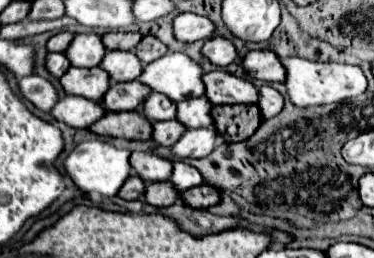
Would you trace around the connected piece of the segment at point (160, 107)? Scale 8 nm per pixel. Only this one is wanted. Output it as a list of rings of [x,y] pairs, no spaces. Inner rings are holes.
[[[150,93],[148,99],[144,101],[144,115],[148,115],[148,119],[152,121],[168,121],[168,119],[176,119],[176,103],[170,101],[168,97],[160,95],[160,93]]]

